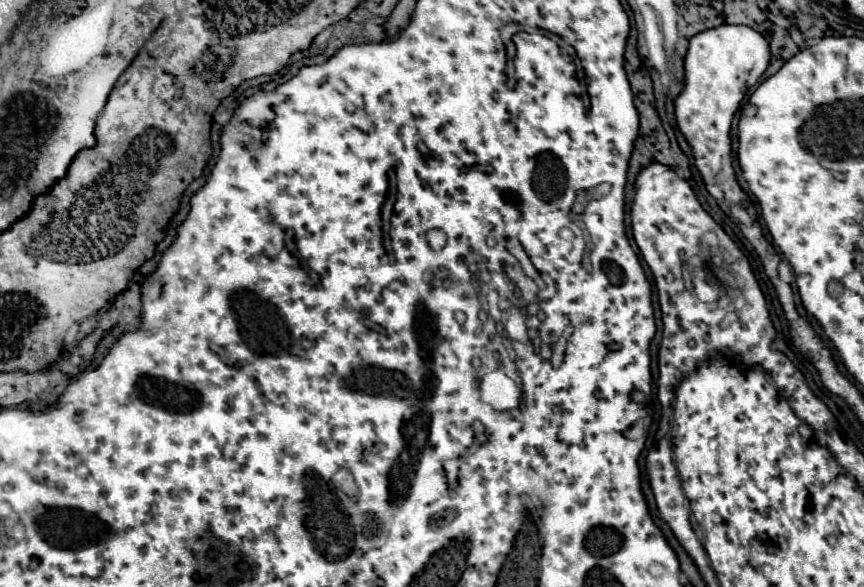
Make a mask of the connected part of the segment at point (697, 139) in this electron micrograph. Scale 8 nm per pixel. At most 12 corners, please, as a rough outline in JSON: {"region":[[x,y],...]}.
{"region":[[746,25],[694,35],[676,125],[708,193],[750,203],[730,121],[768,63]]}

